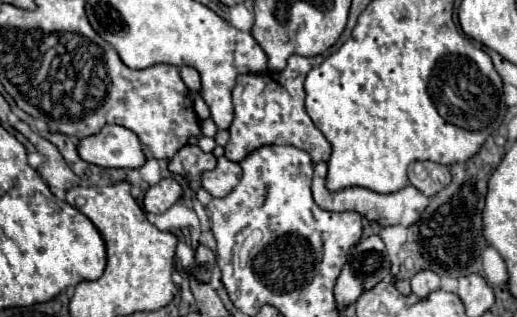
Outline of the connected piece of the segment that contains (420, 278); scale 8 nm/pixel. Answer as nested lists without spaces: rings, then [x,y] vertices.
[[[423,269],[411,277],[411,289],[417,297],[427,297],[431,291],[441,289],[441,283],[437,273],[433,273],[431,269]]]

